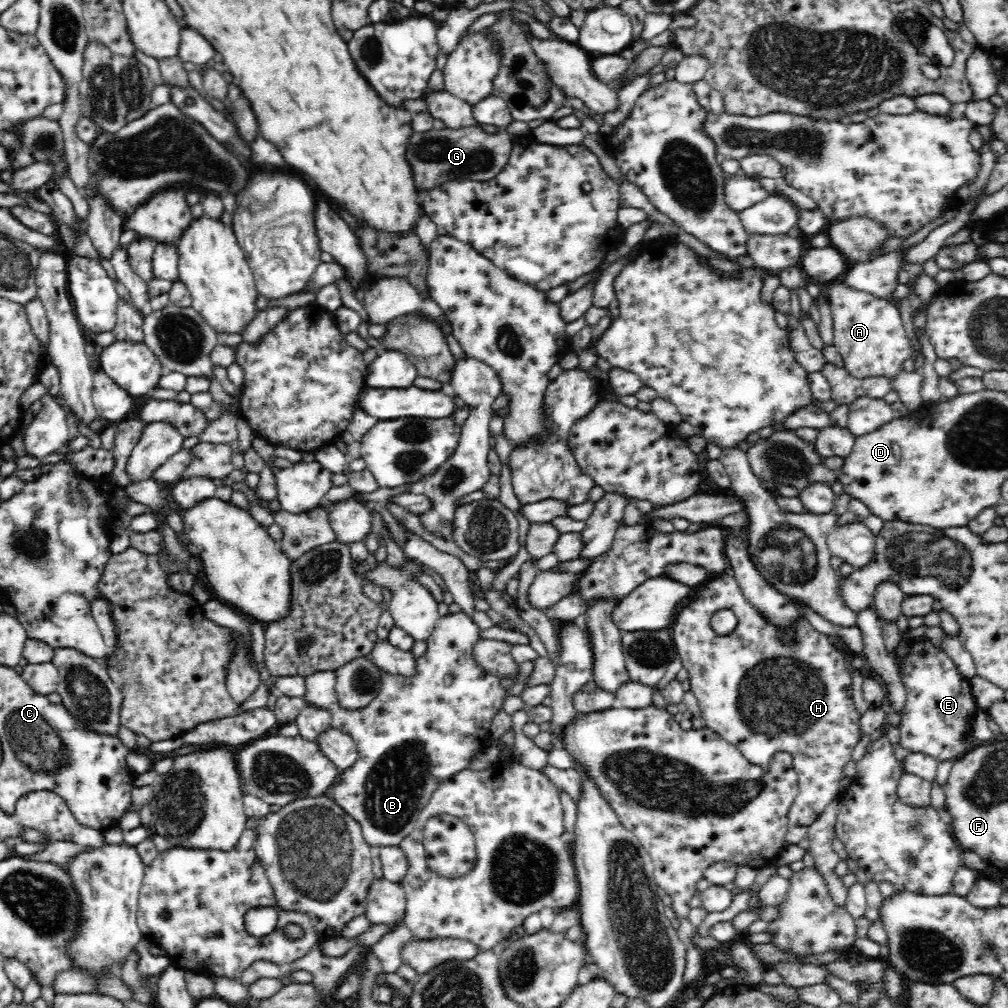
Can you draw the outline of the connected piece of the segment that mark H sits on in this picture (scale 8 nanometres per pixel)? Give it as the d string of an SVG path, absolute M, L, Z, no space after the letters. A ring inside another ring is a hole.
M731 571L715 577L694 600L683 605L670 632L677 655L688 671L691 691L698 699L703 724L734 744L751 764L765 766L778 752L790 754L800 787L787 817L794 826L812 824L842 792L840 780L845 777L844 766L852 760L854 747L862 737L861 715L852 701L852 676L844 652L833 646L831 638L814 629L805 618L791 625L789 632L795 638L792 643L786 645L786 641L780 641L784 633L770 625L744 598ZM722 609L732 610L738 617L737 628L726 636L716 634L711 626L712 616Z

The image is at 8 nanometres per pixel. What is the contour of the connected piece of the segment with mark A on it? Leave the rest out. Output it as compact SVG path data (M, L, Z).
M841 279L827 286L825 292L833 318L833 344L842 355L844 368L856 378L878 376L888 379L891 389L899 394L899 400L910 412L917 410L924 402L920 394L924 375L919 370L908 372L902 367L912 355L912 349L898 307L868 292L854 290L844 285Z

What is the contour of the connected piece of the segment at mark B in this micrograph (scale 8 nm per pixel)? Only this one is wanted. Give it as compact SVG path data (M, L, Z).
M458 612L458 614L448 614L446 616L439 617L438 623L432 632L432 635L427 639L428 649L423 656L417 658L417 674L412 677L402 677L398 675L392 675L390 672L380 669L381 672L381 686L376 696L376 700L372 700L370 704L367 704L364 708L350 710L342 707L338 698L332 692L331 677L330 674L325 671L315 672L310 676L305 677L306 682L306 694L304 694L303 700L306 704L313 704L318 708L323 708L331 714L331 727L336 730L341 730L350 735L354 742L359 755L358 761L354 764L353 768L342 771L340 773L340 781L336 785L332 785L329 790L329 795L336 801L336 804L340 805L354 820L358 821L361 826L366 842L372 846L399 846L403 838L406 838L410 834L417 823L418 815L421 810L429 803L432 793L438 788L438 785L445 780L448 780L451 776L454 776L457 772L464 769L469 769L472 758L478 754L478 752L484 752L486 747L489 746L490 740L490 725L492 718L496 716L496 713L503 713L504 699L508 695L508 691L501 686L499 679L490 675L490 672L486 672L476 661L474 661L474 644L481 639L479 635L478 626L471 620L470 616L467 616L464 612Z

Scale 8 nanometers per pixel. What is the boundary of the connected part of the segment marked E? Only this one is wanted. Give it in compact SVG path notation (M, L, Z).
M921 639L899 662L902 683L908 689L905 705L899 712L900 746L910 753L922 752L938 762L956 760L968 753L970 748L979 747L980 739L972 732L972 718L979 706L970 680L961 674L950 656L932 642Z

